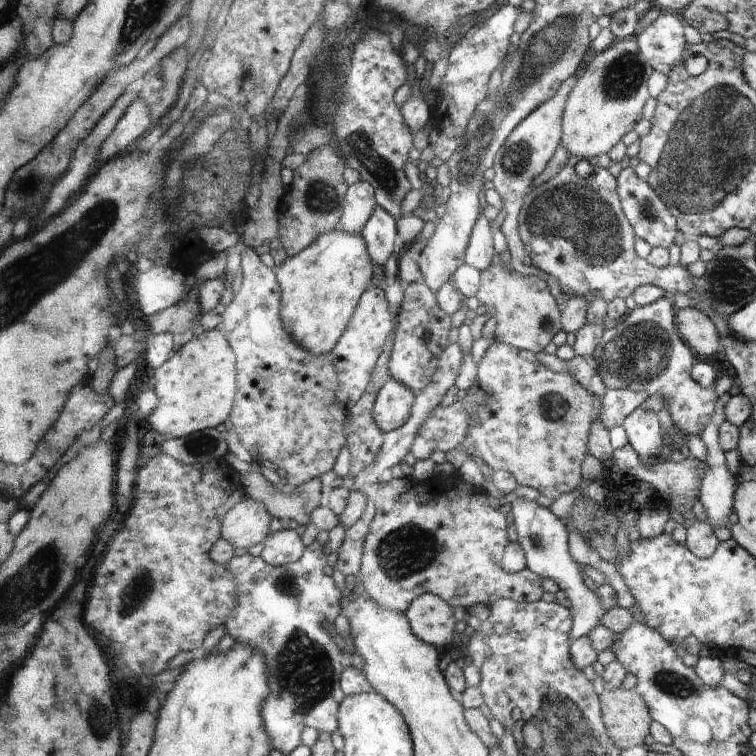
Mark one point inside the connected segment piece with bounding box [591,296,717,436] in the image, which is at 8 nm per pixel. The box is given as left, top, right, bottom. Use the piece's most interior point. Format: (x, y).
(628, 357)

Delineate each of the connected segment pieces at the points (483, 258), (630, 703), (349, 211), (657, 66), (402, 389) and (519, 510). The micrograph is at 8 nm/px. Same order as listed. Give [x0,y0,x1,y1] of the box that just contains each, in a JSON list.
[[467,212,493,272],[601,688,651,750],[341,182,379,234],[635,14,687,74],[375,380,417,434],[507,496,605,640]]

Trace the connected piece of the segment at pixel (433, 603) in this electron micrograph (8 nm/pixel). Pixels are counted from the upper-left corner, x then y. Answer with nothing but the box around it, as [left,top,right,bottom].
[407,594,455,650]

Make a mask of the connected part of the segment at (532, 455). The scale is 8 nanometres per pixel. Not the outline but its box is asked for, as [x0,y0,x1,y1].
[465,342,595,500]

